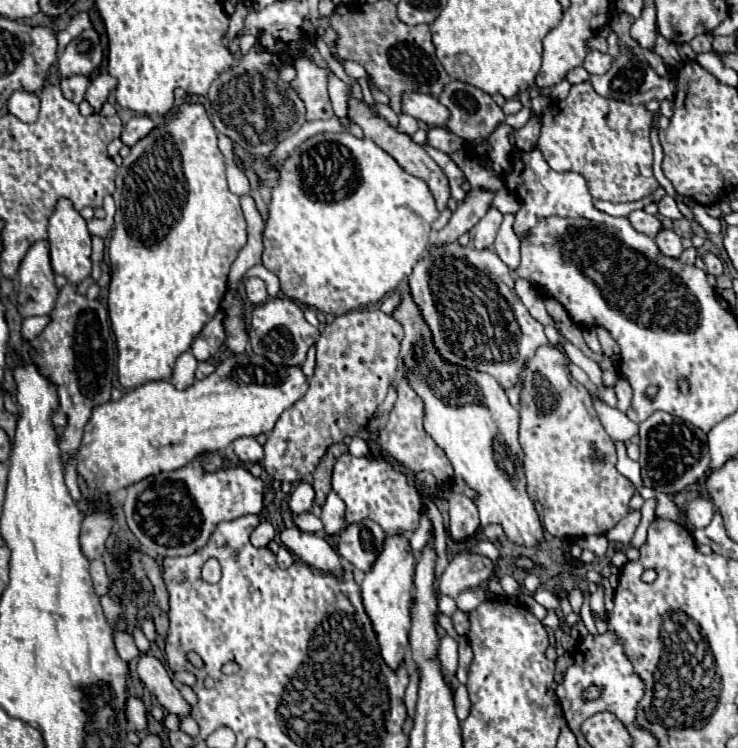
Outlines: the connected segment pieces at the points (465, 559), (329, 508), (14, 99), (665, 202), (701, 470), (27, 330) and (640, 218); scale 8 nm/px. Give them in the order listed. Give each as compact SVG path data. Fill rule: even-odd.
M458 553L440 579L442 595L458 597L466 589L478 587L494 573L494 561L478 553Z
M330 491L328 499L322 506L320 519L324 523L324 531L328 535L336 535L346 527L346 517L344 517L344 501L340 501L340 495Z
M16 91L8 99L8 111L24 123L34 123L38 119L38 109L40 109L40 99L34 93Z
M666 194L662 200L659 202L659 214L670 219L680 219L683 218L683 215L677 207L677 203L668 194Z
M656 411L646 421L640 423L640 469L642 481L646 487L656 489L658 493L676 495L684 487L700 481L710 467L710 453L706 443L706 433L696 429L692 423L672 417L670 413Z
M48 315L24 319L24 323L22 323L22 339L24 339L24 341L32 341L34 337L38 337L38 335L42 333L42 329L46 327L48 321L50 321Z
M632 211L632 213L628 215L628 221L630 221L630 225L632 225L638 233L644 233L644 235L648 235L648 237L652 237L652 239L656 237L656 233L660 233L660 231L664 229L660 217L648 215L646 211Z

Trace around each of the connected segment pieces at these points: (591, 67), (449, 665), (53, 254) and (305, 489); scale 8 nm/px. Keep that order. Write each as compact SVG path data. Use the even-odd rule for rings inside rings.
M588 51L588 57L584 57L584 69L592 75L592 73L606 73L610 69L612 57L608 53L600 53L600 51Z
M450 635L442 637L440 663L442 663L446 683L450 683L454 687L456 685L456 663L458 663L458 641Z
M66 199L58 201L56 211L50 217L48 241L50 241L50 261L52 261L52 269L56 275L64 275L70 283L80 283L82 279L90 277L90 273L92 273L90 233L88 233L88 227L86 227L86 221L82 219L82 215Z
M300 481L294 487L294 491L290 495L290 501L288 501L292 513L306 513L306 511L310 511L312 503L314 503L314 489L312 489L312 485L308 481Z

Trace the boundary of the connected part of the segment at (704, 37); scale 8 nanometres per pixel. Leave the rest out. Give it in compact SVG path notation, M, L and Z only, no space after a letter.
M702 33L702 35L696 35L692 41L690 41L690 47L694 49L694 53L702 53L702 51L710 51L712 45L712 35L710 33Z

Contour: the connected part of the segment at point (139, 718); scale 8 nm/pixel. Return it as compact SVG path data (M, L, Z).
M128 693L126 699L126 721L136 729L136 731L146 731L148 729L148 709L144 705L144 699L138 695Z

